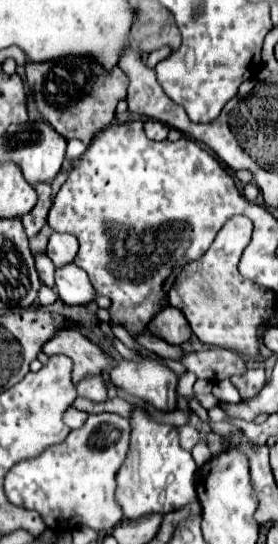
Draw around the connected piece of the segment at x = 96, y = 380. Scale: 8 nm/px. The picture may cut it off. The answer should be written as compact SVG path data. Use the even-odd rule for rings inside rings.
M89 375L89 377L81 379L79 383L75 383L75 389L77 389L79 397L87 397L91 401L107 399L107 385L101 375Z

